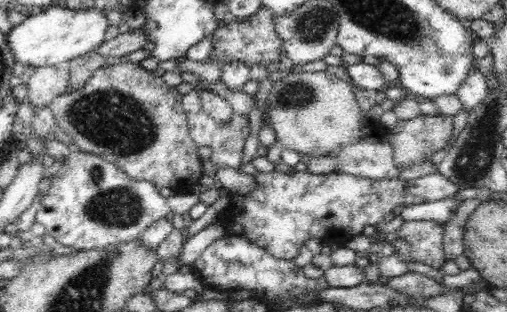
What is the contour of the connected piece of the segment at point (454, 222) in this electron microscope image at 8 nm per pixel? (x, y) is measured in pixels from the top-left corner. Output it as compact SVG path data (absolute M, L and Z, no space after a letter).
M465 199L465 207L461 209L461 215L453 215L445 223L443 233L443 253L447 260L454 260L464 253L464 226L468 216L481 203L480 199Z

